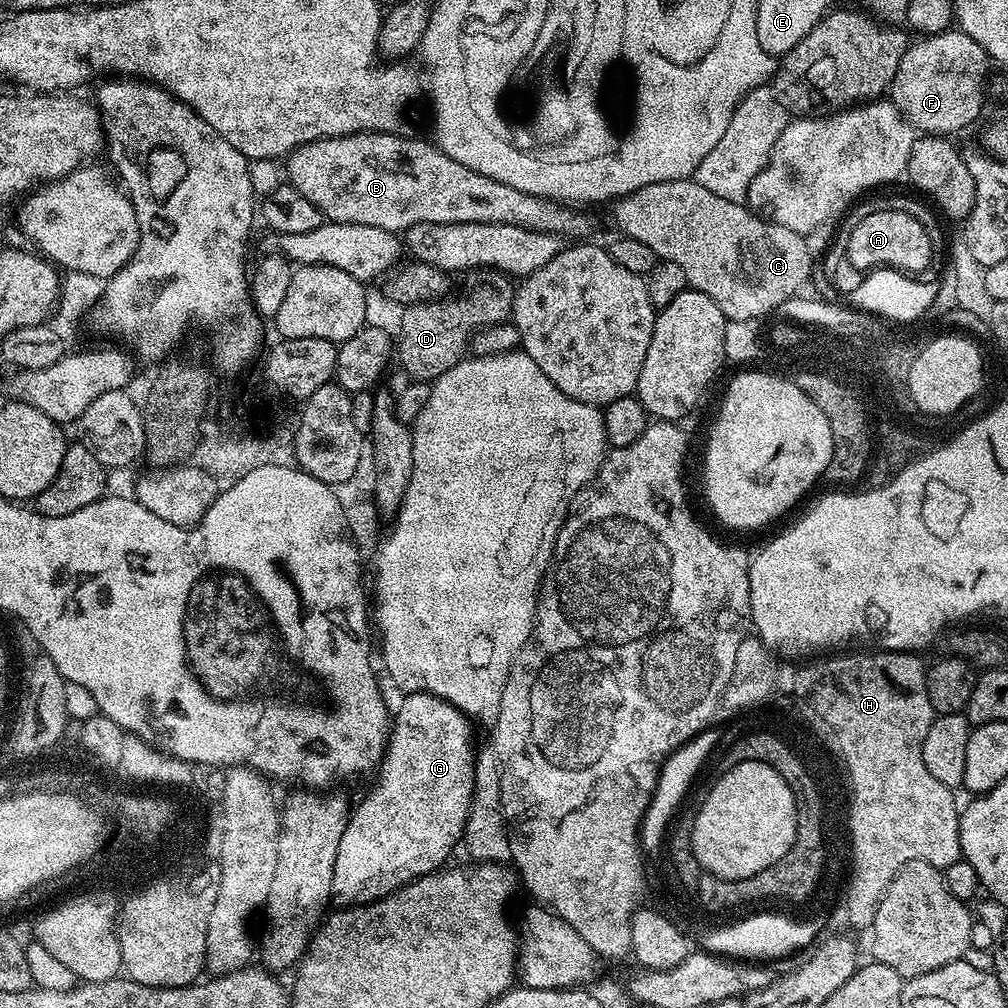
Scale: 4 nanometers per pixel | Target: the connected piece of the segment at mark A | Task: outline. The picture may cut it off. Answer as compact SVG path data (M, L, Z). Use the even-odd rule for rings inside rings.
M869 210L848 232L843 241L850 263L858 266L858 270L867 273L878 268L903 270L908 274L924 274L932 264L933 237L918 222L918 218L910 218L910 214L902 214L902 210Z

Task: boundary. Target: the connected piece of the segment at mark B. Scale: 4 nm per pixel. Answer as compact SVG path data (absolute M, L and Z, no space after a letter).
M355 132L349 136L331 136L325 140L315 140L296 148L287 157L288 176L287 183L293 184L318 210L333 224L357 224L358 226L378 226L378 230L395 232L397 234L407 233L409 228L419 224L469 224L470 222L486 222L487 224L505 224L506 226L522 226L526 230L538 230L546 234L554 234L561 238L576 236L572 238L588 238L592 232L592 220L584 212L579 212L579 207L569 206L559 200L548 200L544 196L526 194L522 190L514 190L514 186L506 186L506 182L498 182L494 178L486 178L486 174L478 174L478 170L470 170L462 166L462 162L454 162L444 151L436 147L435 143L424 140L407 140L404 134L395 132Z

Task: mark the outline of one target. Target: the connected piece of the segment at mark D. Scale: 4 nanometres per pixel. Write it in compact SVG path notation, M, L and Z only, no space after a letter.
M477 270L467 273L460 296L431 300L424 304L409 304L398 329L394 356L404 367L409 381L434 382L459 360L465 359L466 345L477 328L503 324L511 317L512 300L516 297L513 281L503 272Z

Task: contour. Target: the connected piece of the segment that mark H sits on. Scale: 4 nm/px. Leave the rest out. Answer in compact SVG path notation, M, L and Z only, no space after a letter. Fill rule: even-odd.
M871 650L865 656L832 656L829 660L813 659L812 666L797 669L797 687L796 692L801 692L805 699L806 706L810 706L811 712L819 719L825 732L830 733L826 744L832 744L844 760L848 760L848 768L852 768L852 780L856 780L856 816L852 816L852 828L856 828L856 868L850 874L856 880L856 921L855 922L874 922L876 907L880 905L880 900L884 892L890 886L890 882L905 868L911 860L925 860L930 866L941 870L948 868L961 859L960 851L960 812L953 789L942 786L930 770L926 770L926 762L922 762L922 742L926 742L926 730L930 730L934 719L930 694L926 690L926 664L923 664L921 658L915 652L889 652L887 650Z

